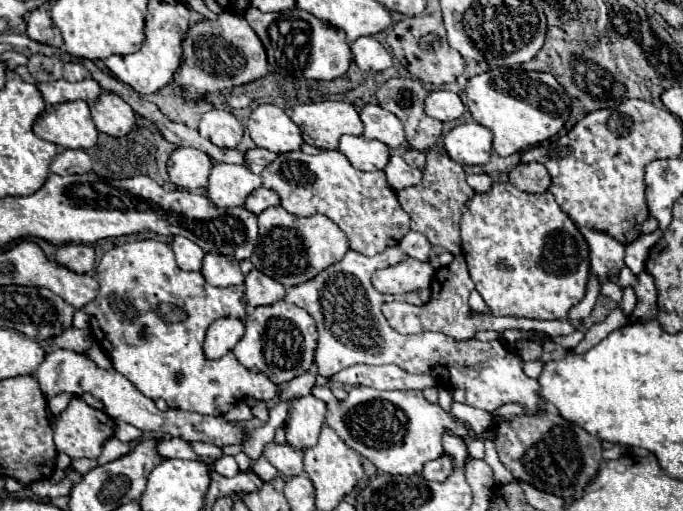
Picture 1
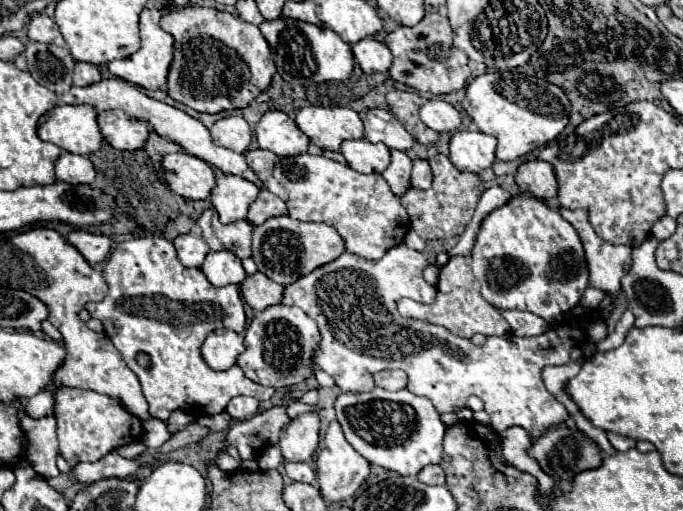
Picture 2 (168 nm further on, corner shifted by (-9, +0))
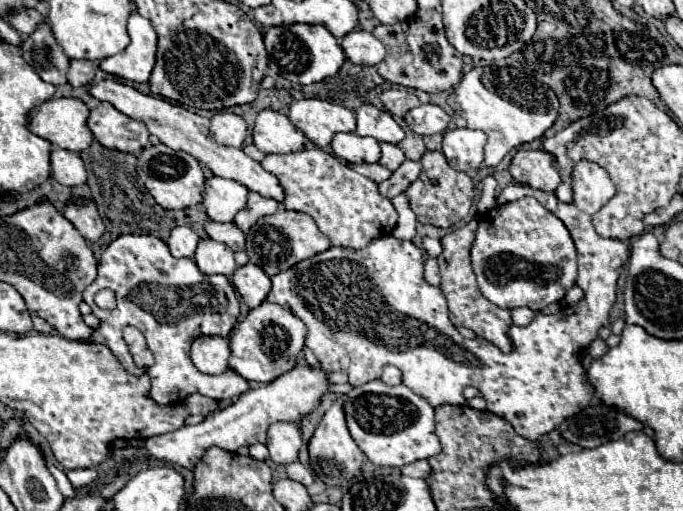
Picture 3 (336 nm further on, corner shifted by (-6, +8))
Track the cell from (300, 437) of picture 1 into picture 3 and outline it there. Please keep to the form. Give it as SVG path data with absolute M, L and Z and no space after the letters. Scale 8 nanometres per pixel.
M276 422L268 428L266 446L270 450L270 460L274 464L290 464L298 460L298 450L302 446L298 422Z

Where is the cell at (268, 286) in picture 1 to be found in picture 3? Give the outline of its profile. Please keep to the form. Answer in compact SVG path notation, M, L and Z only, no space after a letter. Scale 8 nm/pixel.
M256 264L240 266L232 276L232 284L248 308L260 306L272 288L270 278Z

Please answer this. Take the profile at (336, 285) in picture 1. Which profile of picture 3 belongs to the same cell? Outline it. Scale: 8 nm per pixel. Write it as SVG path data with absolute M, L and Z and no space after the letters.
M580 160L572 170L572 190L574 202L564 204L558 202L552 192L534 190L522 184L506 186L498 196L498 204L508 204L520 200L524 196L532 196L544 204L556 218L564 222L568 228L576 252L578 252L578 280L576 286L584 290L584 298L576 304L576 312L566 308L558 314L536 314L536 318L528 326L512 326L508 336L514 342L514 350L510 354L502 354L494 344L482 338L466 340L458 334L456 326L448 320L446 298L440 288L430 286L424 280L424 250L414 246L410 240L398 240L394 236L382 236L372 240L366 248L350 250L350 248L328 248L308 260L298 262L294 268L288 268L276 276L272 276L272 290L268 292L266 300L290 308L308 328L306 346L314 350L316 358L328 372L346 372L350 376L352 386L362 386L370 380L382 376L382 368L392 364L400 368L404 376L404 384L418 396L422 396L432 408L442 404L464 404L462 390L466 386L474 386L482 392L488 402L488 410L496 416L506 418L514 430L526 440L538 440L542 434L552 432L558 428L566 418L574 416L580 408L592 404L596 392L594 386L588 382L588 374L582 366L582 352L590 346L592 340L598 338L598 330L602 326L610 326L610 310L616 302L616 282L622 272L624 262L630 256L630 250L624 242L602 238L596 234L592 226L592 214L598 212L616 192L610 176L598 164L588 160Z

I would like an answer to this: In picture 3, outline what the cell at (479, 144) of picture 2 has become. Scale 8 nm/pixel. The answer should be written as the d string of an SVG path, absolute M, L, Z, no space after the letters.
M468 128L446 130L442 140L442 152L448 164L460 172L474 172L484 162L486 134Z

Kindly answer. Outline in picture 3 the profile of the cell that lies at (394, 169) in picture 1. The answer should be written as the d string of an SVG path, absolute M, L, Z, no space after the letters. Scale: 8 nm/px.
M382 142L382 144L380 144L380 150L382 150L382 156L380 156L378 162L380 162L384 168L392 170L392 172L406 160L404 154L402 154L402 150L400 150L398 146L394 146L394 144Z

